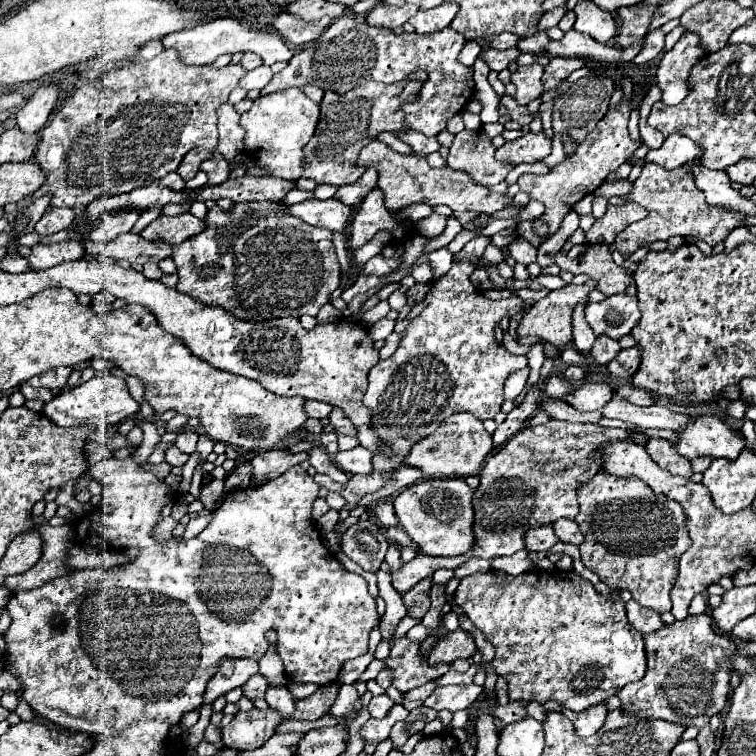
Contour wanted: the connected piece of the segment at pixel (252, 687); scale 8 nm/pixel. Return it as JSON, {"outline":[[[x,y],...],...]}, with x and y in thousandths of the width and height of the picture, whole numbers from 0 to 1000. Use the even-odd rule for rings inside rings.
{"outline":[[[339,890],[320,911],[323,911],[323,919],[325,919],[328,925],[341,925],[341,922],[349,922],[349,917],[352,917],[352,911],[354,911],[354,901],[352,901],[349,893]]]}

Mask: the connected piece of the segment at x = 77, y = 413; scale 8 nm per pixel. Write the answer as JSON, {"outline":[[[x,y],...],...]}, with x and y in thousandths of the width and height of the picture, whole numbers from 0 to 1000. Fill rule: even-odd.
{"outline":[[[138,493],[135,499],[127,496],[103,512],[79,517],[77,522],[71,522],[71,528],[58,533],[56,544],[61,552],[66,552],[79,565],[106,565],[106,562],[135,562],[135,565],[140,565],[140,562],[161,560],[172,549],[183,546],[185,536],[172,525],[164,501],[151,499],[146,493]]]}

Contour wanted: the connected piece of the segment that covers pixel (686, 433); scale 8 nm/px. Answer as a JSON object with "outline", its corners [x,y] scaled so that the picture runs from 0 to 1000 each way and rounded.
{"outline":[[[947,549],[913,552],[907,565],[897,573],[897,583],[892,586],[894,597],[913,610],[929,602],[942,607],[960,604],[971,610],[984,589],[984,578],[968,570],[966,562]]]}

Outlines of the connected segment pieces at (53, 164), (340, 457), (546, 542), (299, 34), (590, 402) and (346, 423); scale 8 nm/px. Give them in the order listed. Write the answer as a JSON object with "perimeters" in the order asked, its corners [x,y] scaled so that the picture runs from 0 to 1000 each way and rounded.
{"perimeters":[[[[217,65],[198,81],[161,86],[143,94],[130,110],[103,115],[53,176],[48,213],[61,229],[61,239],[45,261],[66,255],[69,274],[108,276],[130,261],[172,255],[214,237],[233,226],[243,205],[254,197],[283,197],[288,189],[286,144],[302,134],[304,120],[323,97],[310,83],[291,91],[280,86],[246,86],[233,65]]],[[[471,591],[463,597],[450,597],[444,599],[444,615],[468,628],[489,628],[492,626],[492,599],[481,591]]],[[[717,694],[717,697],[706,697],[701,700],[701,705],[696,705],[696,729],[725,729],[733,718],[738,716],[738,710],[733,708],[733,700],[728,694]]],[[[378,15],[362,22],[362,38],[373,46],[378,57],[386,57],[386,60],[402,60],[402,57],[418,54],[426,46],[426,41],[431,41],[437,33],[439,33],[437,22],[426,22],[413,30],[405,30],[402,25],[394,25]]],[[[770,507],[759,515],[759,520],[751,520],[746,530],[751,536],[759,536],[765,544],[794,544],[810,525],[810,515],[802,507]]],[[[442,538],[442,544],[437,546],[437,562],[444,567],[444,573],[447,575],[471,575],[471,567],[468,567],[468,562],[466,562],[466,557],[452,546],[452,541],[447,541],[447,538]]]]}

